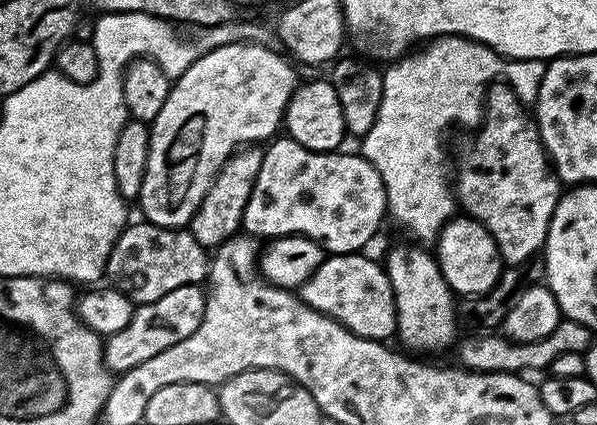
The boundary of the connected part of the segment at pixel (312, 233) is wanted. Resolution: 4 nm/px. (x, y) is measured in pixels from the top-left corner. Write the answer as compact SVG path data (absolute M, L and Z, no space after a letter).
M288 135L270 140L241 220L244 232L258 239L303 235L322 245L329 255L362 252L364 245L380 231L381 220L386 220L387 195L383 179L379 179L379 171L375 171L373 164L356 152L345 152L311 151Z

